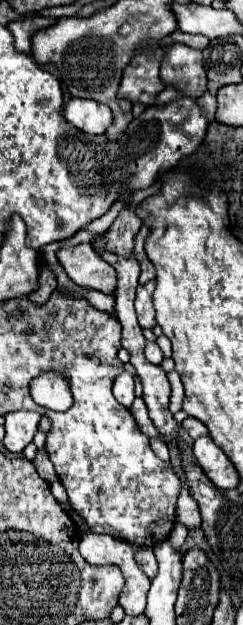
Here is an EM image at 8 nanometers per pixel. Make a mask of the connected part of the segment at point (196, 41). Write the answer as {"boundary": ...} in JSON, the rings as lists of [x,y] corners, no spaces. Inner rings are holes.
{"boundary":[[[173,31],[171,33],[171,39],[177,41],[177,43],[185,43],[189,47],[195,47],[195,49],[205,49],[209,45],[209,39],[203,37],[203,35],[191,35],[189,33],[183,33],[183,31]]]}

